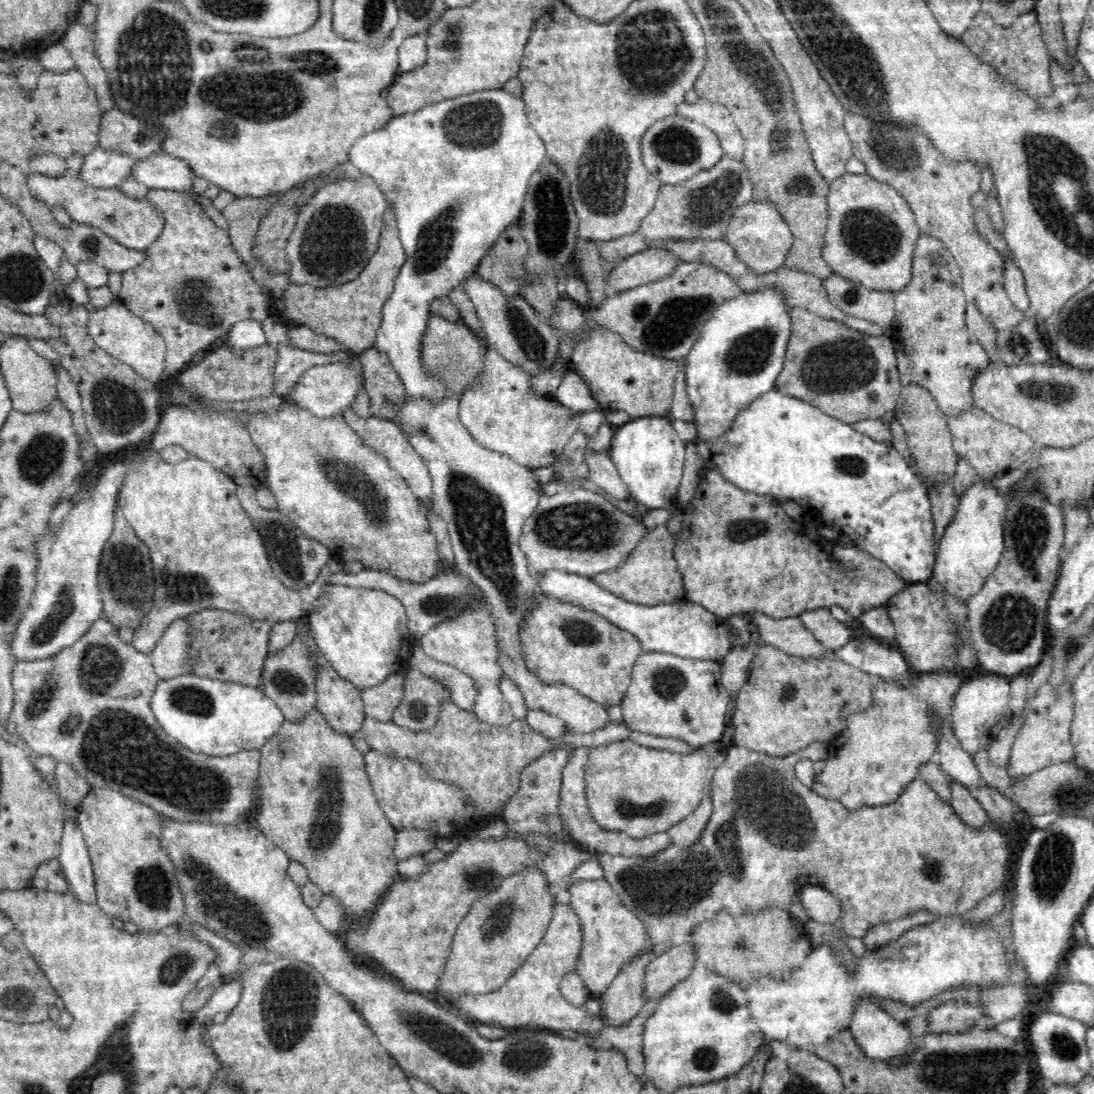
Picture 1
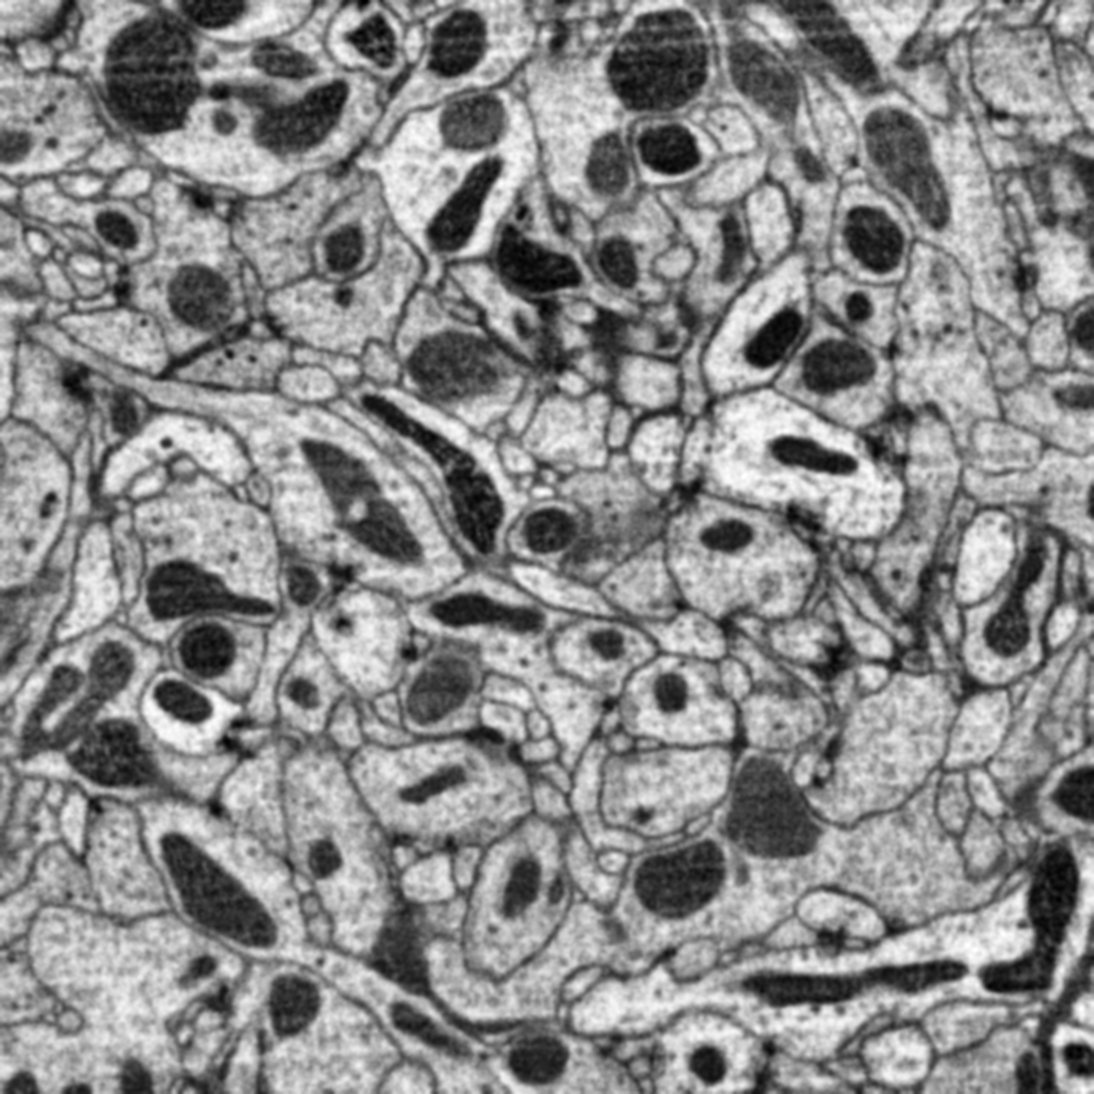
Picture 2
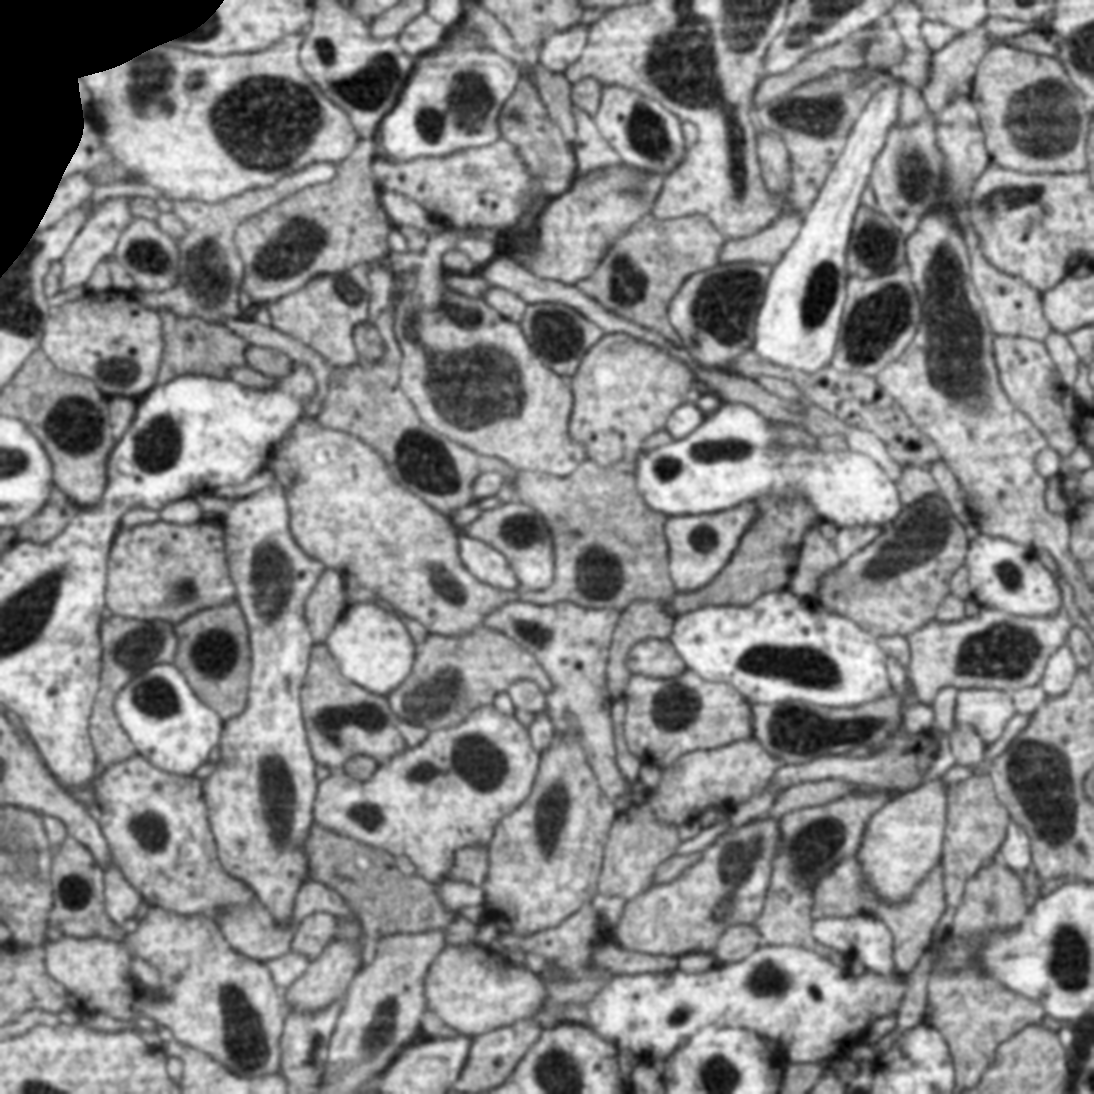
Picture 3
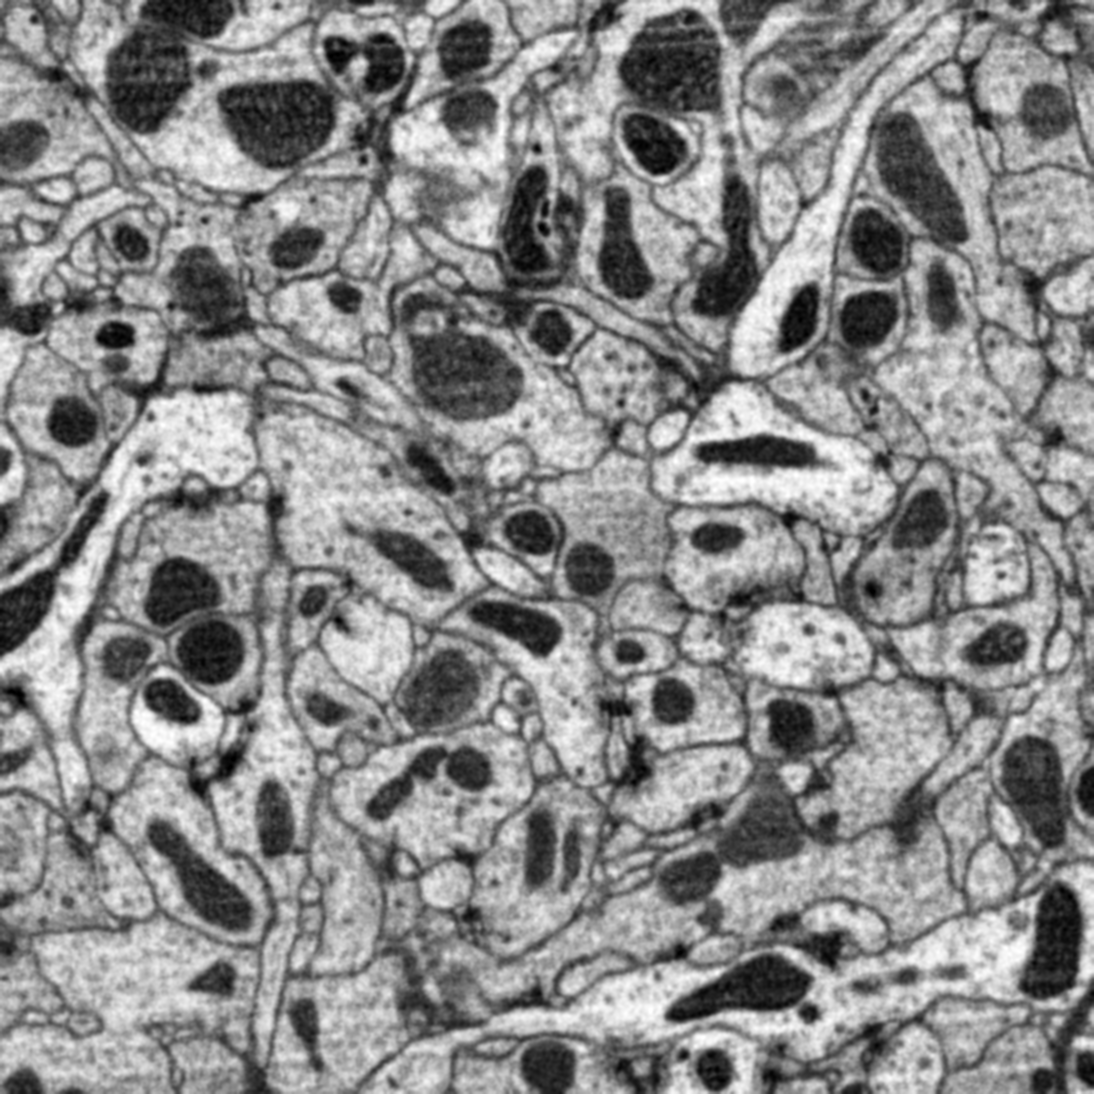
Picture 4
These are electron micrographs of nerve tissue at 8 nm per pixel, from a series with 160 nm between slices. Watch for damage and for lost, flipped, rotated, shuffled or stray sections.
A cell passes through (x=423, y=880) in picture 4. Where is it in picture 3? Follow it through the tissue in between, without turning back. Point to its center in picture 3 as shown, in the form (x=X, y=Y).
(x=455, y=896)

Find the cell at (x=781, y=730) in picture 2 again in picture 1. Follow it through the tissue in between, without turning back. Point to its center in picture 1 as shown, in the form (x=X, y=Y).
(x=789, y=702)

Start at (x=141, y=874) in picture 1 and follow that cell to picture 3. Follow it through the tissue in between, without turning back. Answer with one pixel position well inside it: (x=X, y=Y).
(x=122, y=901)

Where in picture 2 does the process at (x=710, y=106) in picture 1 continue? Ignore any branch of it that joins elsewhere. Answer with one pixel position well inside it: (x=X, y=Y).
(x=736, y=136)

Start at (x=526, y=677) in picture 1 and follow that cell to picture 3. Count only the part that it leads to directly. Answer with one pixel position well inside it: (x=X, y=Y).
(x=572, y=644)

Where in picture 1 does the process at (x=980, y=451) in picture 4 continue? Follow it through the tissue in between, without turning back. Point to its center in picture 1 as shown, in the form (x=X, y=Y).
(x=933, y=349)

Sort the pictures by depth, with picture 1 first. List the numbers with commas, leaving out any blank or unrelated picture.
1, 2, 4, 3

